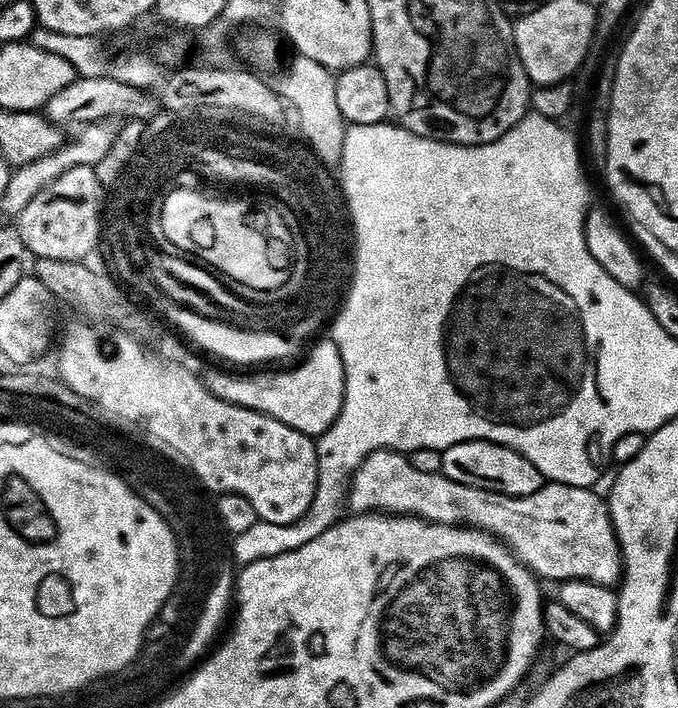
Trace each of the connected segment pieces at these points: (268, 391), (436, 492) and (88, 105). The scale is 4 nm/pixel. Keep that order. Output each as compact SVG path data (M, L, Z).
M324 338L320 340L312 348L312 353L301 362L297 368L292 368L289 372L260 372L264 370L256 370L253 376L239 376L236 372L223 372L220 368L208 368L205 372L202 372L202 379L207 388L214 393L218 398L222 398L226 402L230 402L234 406L242 406L243 408L249 408L255 412L261 412L266 414L270 418L274 418L278 422L282 422L286 426L290 426L294 430L298 430L302 434L311 436L313 438L318 438L322 433L333 424L334 421L338 418L338 414L342 410L342 398L344 397L344 367L342 366L342 358L338 354L338 346L330 338Z
M380 448L371 452L356 468L346 485L346 504L353 513L378 512L398 516L418 516L432 524L471 526L488 532L506 545L509 552L532 573L544 580L589 580L609 586L615 585L622 575L620 549L616 542L616 531L608 516L608 506L603 495L592 488L545 482L534 494L507 496L501 492L487 492L485 488L472 488L448 480L440 472L426 474L414 470L411 459L405 453L391 448Z
M80 76L70 82L54 98L50 98L44 105L42 112L52 124L67 126L76 124L83 126L97 122L111 121L111 116L124 116L133 121L145 122L156 116L158 112L158 100L151 91L126 86L126 82L118 82L109 76Z

